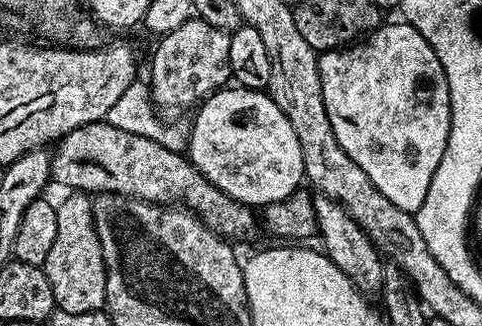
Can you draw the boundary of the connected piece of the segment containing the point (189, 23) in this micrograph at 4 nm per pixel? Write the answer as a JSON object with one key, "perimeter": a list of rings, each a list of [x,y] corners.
{"perimeter":[[[196,16],[179,24],[175,32],[167,32],[156,39],[153,67],[149,70],[147,85],[149,97],[156,109],[185,110],[196,107],[206,96],[228,87],[231,82],[231,44],[229,34],[207,24]]]}

